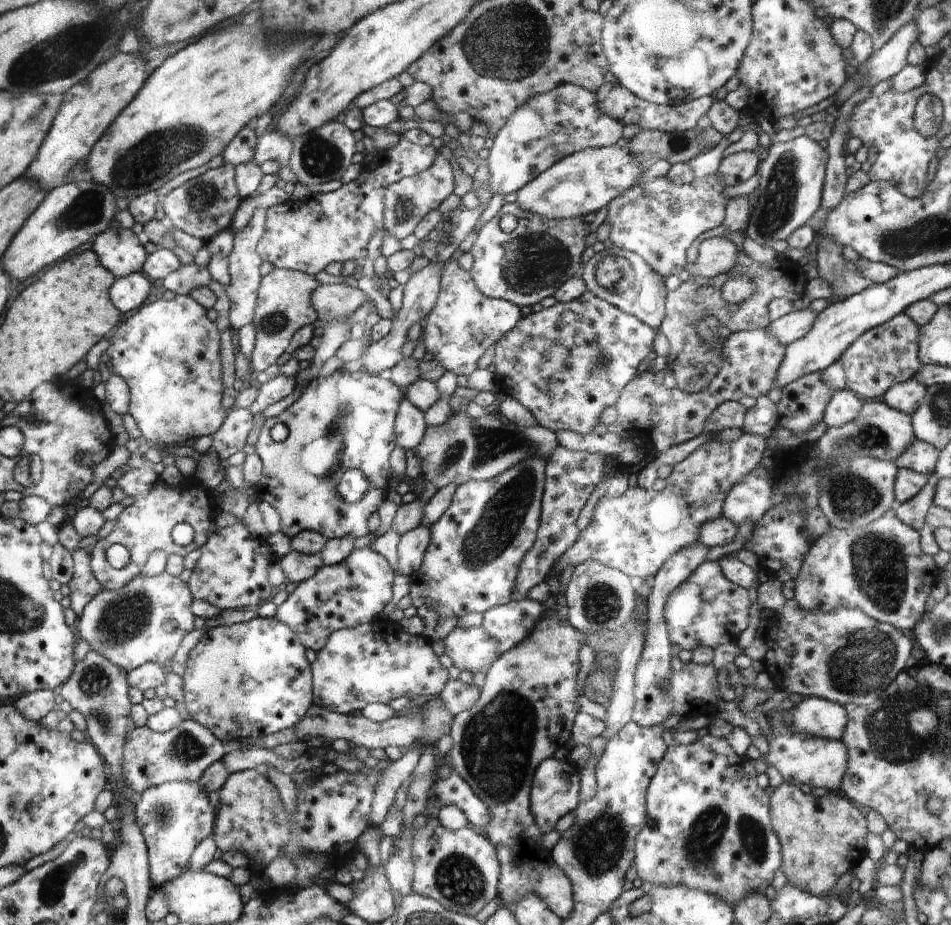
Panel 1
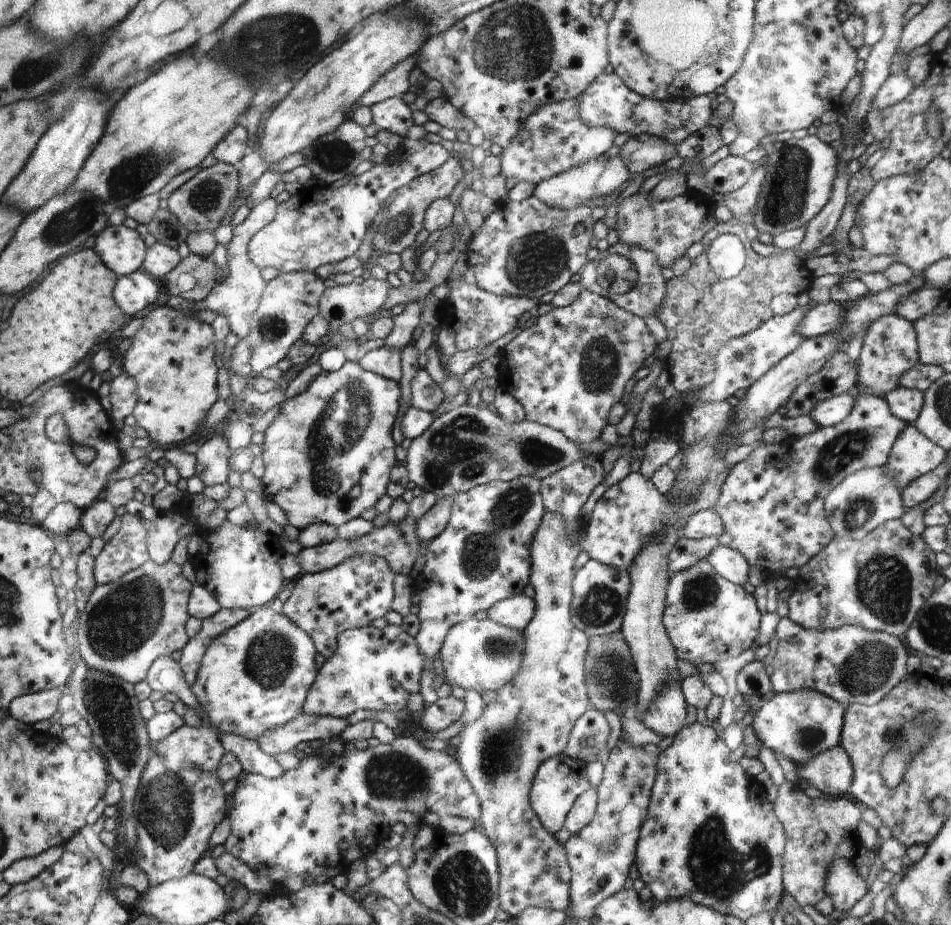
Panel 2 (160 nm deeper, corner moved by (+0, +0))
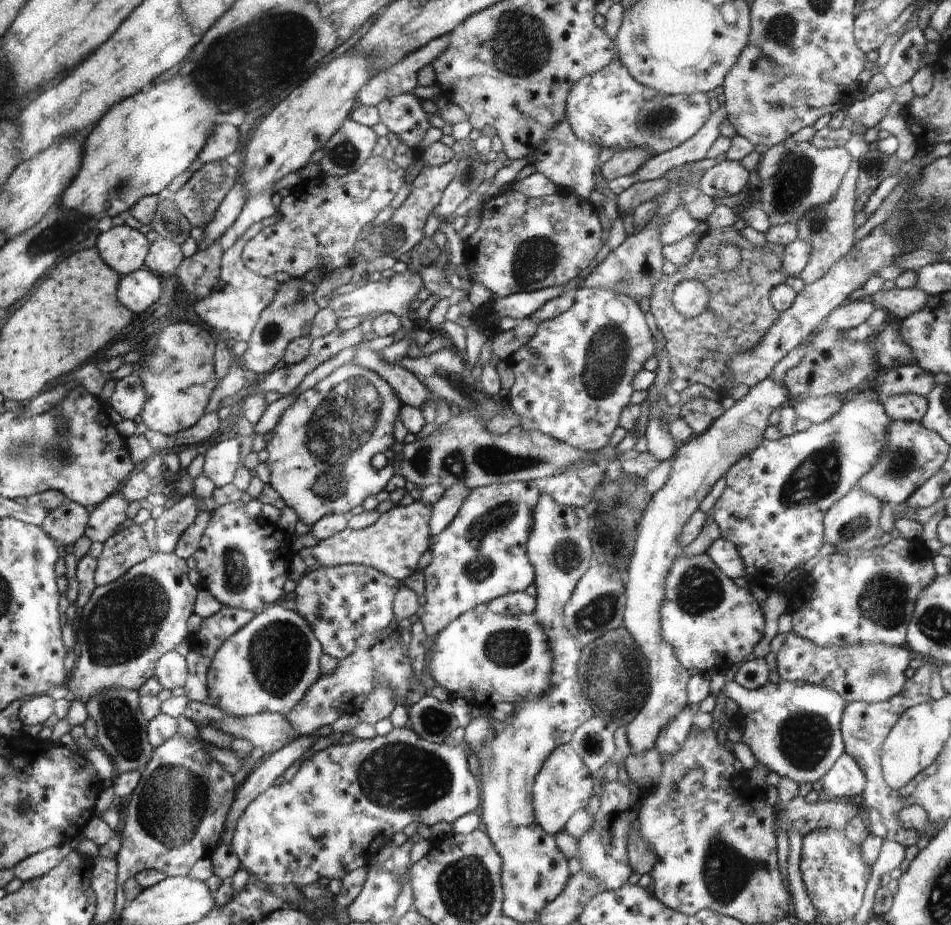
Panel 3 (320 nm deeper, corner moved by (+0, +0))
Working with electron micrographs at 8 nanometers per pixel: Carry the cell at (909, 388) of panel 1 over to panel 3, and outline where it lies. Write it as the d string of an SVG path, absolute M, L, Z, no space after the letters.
M916 394L890 396L882 401L886 414L894 421L921 423L928 409L926 397Z

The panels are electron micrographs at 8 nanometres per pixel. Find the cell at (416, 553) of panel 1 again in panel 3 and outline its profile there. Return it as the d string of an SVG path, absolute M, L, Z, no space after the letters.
M456 484L454 488L445 490L442 498L431 507L431 518L428 524L431 535L440 534L450 525L470 492L471 489L466 488L464 484Z

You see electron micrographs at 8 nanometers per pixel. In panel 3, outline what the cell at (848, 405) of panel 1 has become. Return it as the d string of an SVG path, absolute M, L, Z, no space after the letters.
M827 395L824 397L810 397L802 402L794 403L798 418L808 420L810 424L818 424L828 420L830 416L842 408L845 400L838 395Z

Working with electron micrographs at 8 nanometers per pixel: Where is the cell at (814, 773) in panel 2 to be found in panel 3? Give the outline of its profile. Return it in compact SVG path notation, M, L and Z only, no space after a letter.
M842 754L820 779L823 793L831 798L858 801L866 785L866 776L850 754Z

